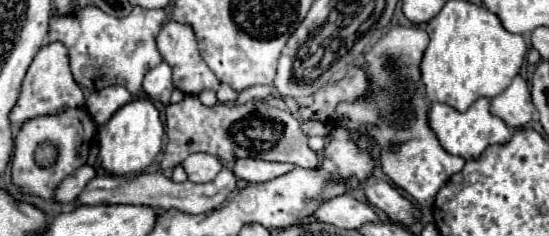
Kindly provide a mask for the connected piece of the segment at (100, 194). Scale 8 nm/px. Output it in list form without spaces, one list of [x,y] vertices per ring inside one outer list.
[[[222,169],[212,183],[174,183],[172,179],[164,177],[162,173],[142,173],[136,177],[114,177],[108,173],[102,173],[94,177],[84,191],[76,197],[76,205],[146,205],[152,209],[178,209],[188,215],[198,215],[198,213],[208,213],[222,205],[222,201],[234,191],[236,187],[236,177],[232,175],[230,169]]]

